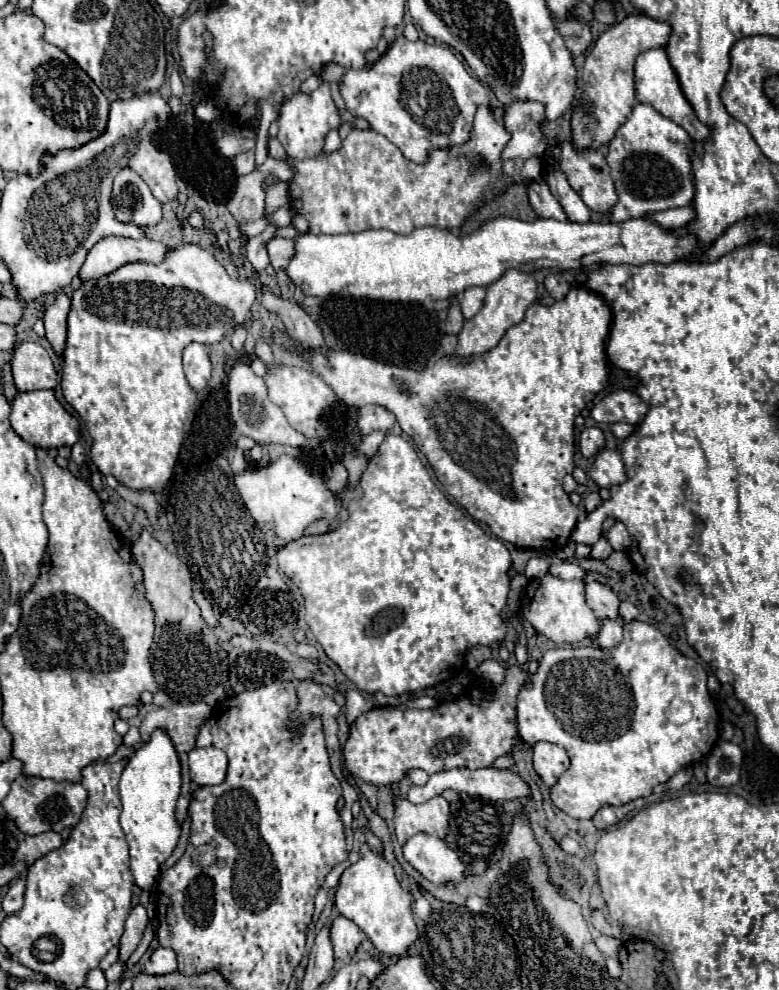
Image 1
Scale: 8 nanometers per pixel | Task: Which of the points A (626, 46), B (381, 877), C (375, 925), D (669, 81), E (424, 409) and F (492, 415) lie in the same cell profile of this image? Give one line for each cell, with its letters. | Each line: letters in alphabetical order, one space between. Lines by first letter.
A
B C
D
E F

